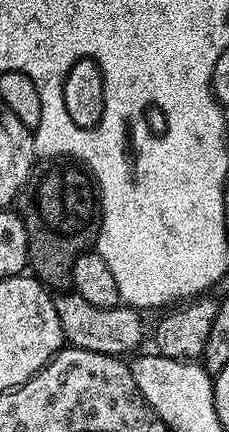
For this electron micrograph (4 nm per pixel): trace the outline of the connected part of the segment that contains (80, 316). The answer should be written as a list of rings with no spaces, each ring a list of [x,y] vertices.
[[[73,290],[63,291],[54,296],[56,314],[60,314],[63,341],[69,347],[80,350],[92,350],[109,356],[125,357],[125,352],[134,354],[139,351],[142,339],[147,339],[148,324],[141,320],[139,313],[129,306],[119,306],[113,310],[92,306],[80,298],[80,294]]]

